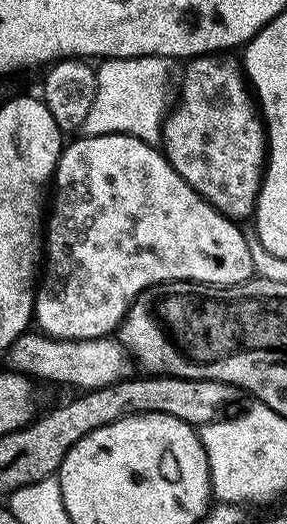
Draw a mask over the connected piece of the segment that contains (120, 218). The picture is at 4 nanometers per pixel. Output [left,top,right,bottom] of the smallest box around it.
[33,133,253,340]

